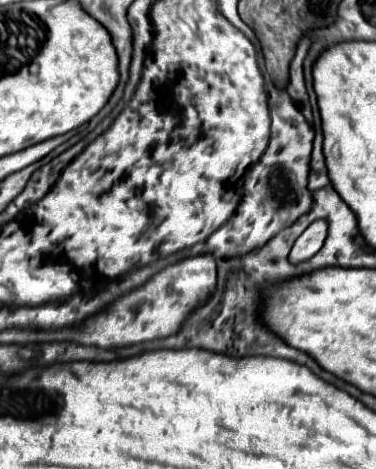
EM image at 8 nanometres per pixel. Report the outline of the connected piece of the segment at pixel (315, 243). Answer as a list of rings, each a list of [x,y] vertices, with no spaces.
[[[320,219],[320,221],[314,221],[314,223],[296,239],[296,243],[294,243],[292,251],[290,251],[288,261],[290,261],[292,265],[298,265],[298,263],[302,263],[302,261],[312,259],[312,257],[322,249],[322,245],[324,245],[326,229],[328,229],[326,221],[322,221],[322,219]]]

